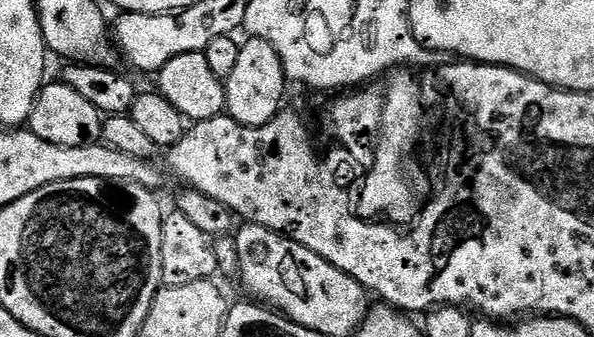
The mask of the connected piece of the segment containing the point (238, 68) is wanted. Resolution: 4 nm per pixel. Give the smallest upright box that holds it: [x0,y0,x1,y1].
[225,36,288,127]

